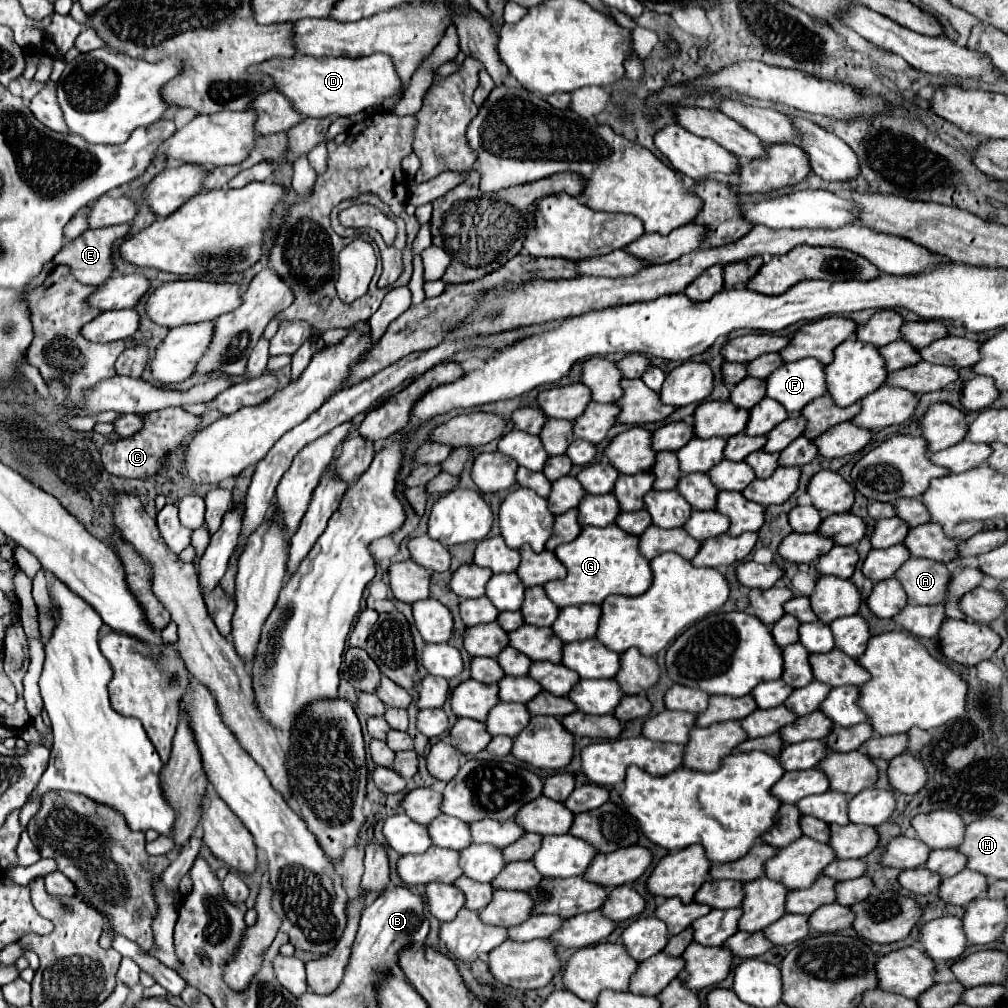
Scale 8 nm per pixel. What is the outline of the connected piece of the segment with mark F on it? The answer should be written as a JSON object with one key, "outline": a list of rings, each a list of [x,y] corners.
{"outline":[[[811,357],[783,363],[765,379],[765,383],[765,395],[779,401],[789,415],[797,415],[809,401],[827,393],[823,363]]]}

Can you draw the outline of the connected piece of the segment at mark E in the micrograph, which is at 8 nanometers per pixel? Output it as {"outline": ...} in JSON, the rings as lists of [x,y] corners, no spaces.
{"outline":[[[113,225],[113,227],[103,227],[103,229],[87,229],[83,235],[79,235],[75,241],[67,243],[57,255],[55,255],[55,263],[57,265],[69,265],[73,269],[73,275],[87,285],[101,285],[105,283],[105,279],[111,277],[111,273],[115,271],[113,265],[113,243],[117,239],[123,239],[129,233],[131,225]]]}

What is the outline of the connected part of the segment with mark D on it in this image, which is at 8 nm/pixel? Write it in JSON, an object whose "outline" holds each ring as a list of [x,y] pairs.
{"outline":[[[373,53],[369,57],[275,57],[253,71],[263,71],[275,79],[275,89],[293,101],[293,107],[305,117],[341,117],[355,115],[369,107],[381,105],[393,95],[403,95],[403,83],[389,55]]]}

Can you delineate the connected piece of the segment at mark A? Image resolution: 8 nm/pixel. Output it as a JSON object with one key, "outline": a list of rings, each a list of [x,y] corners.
{"outline":[[[909,557],[895,575],[907,593],[907,599],[919,605],[943,603],[949,597],[951,575],[943,563]]]}

